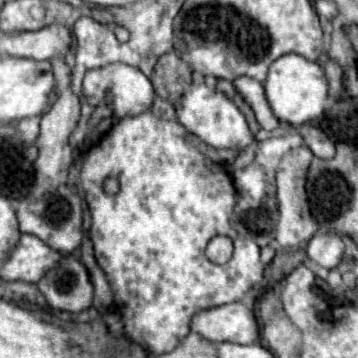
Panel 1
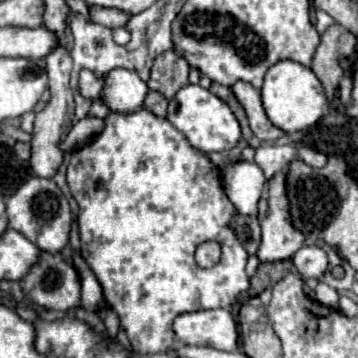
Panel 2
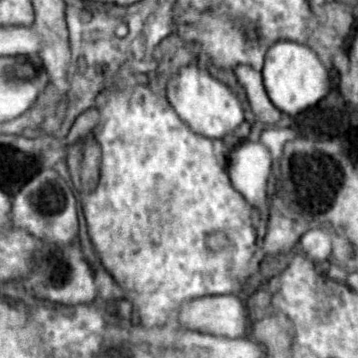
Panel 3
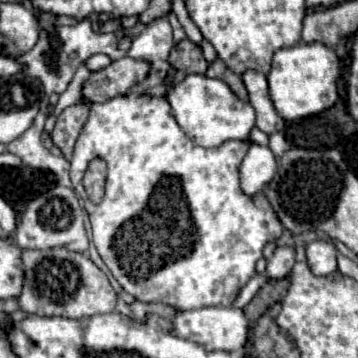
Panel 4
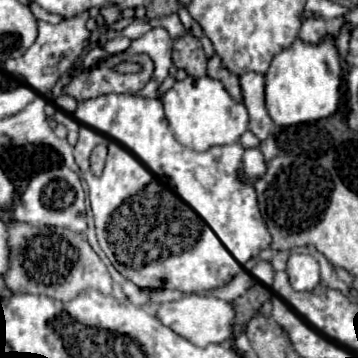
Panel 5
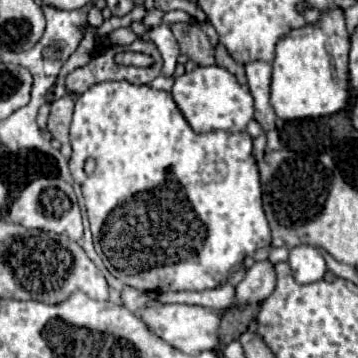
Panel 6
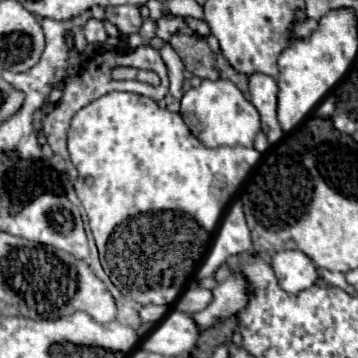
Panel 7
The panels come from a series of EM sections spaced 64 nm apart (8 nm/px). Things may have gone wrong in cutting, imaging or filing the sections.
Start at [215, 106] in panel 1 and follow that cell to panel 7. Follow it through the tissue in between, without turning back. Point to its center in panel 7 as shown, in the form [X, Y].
[216, 114]

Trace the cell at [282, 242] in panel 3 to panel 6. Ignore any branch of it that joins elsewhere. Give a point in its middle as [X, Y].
[260, 282]

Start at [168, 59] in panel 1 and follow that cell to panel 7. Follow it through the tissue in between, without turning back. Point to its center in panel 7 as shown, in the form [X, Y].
[198, 57]

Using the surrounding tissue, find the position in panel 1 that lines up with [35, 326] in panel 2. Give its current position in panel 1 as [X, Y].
[50, 328]

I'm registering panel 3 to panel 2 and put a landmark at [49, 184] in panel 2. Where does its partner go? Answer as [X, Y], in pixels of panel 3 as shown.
[54, 179]

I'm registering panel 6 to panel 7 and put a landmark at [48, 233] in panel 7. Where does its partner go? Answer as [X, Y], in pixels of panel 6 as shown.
[44, 216]

